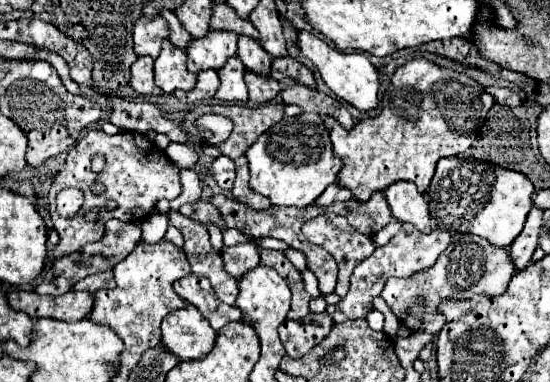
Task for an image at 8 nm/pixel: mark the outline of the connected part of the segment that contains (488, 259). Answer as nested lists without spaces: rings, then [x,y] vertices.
[[[453,233],[449,247],[439,255],[439,259],[431,269],[423,269],[411,277],[391,277],[385,283],[381,297],[391,307],[391,311],[399,317],[399,321],[409,329],[415,331],[431,329],[431,333],[437,333],[445,325],[445,317],[437,311],[441,299],[445,297],[467,299],[477,293],[489,297],[499,295],[507,289],[513,273],[515,267],[511,265],[511,257],[507,257],[507,249],[495,249],[495,245],[475,235]]]

